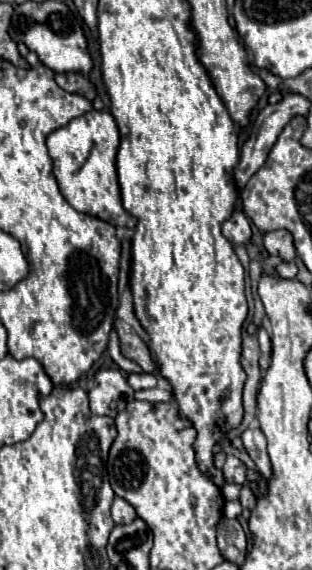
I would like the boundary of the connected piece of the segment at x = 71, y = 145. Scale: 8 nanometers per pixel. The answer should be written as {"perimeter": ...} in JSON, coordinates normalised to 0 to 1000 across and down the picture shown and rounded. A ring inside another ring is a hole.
{"perimeter":[[[292,193],[228,211],[215,221],[151,239],[151,260],[170,281],[170,302],[189,319],[196,340],[240,368],[292,379],[317,379],[324,386],[343,386],[362,396],[433,400],[439,386],[388,358],[388,337],[381,337],[375,295],[369,295],[381,228],[349,196]]]}

